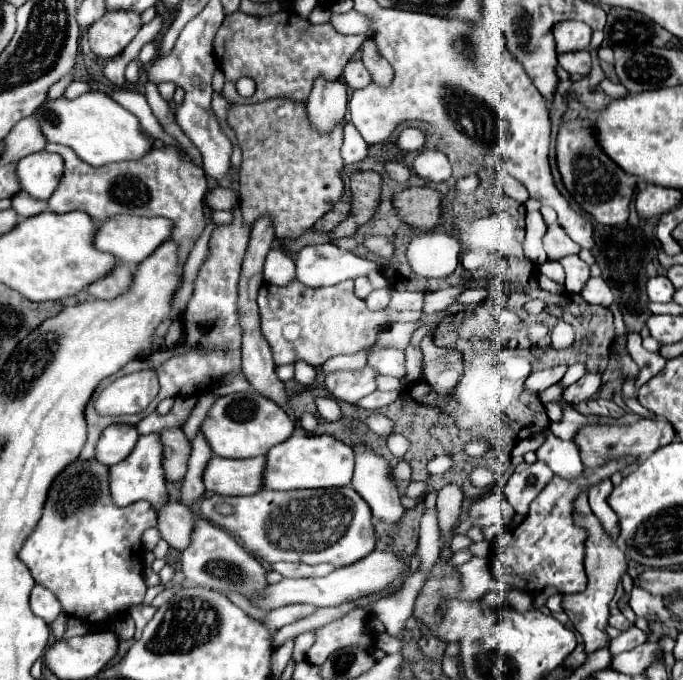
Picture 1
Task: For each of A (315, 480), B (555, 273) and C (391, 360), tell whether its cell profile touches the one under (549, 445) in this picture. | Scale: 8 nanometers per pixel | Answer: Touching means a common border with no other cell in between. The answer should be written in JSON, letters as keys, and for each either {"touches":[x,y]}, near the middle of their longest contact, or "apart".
{"A":"apart","B":"apart","C":"apart"}

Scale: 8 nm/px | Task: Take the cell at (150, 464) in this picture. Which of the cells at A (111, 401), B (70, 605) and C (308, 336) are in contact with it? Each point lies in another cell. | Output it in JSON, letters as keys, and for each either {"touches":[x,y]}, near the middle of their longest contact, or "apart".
{"A":"apart","B":{"touches":[129,503]},"C":"apart"}

